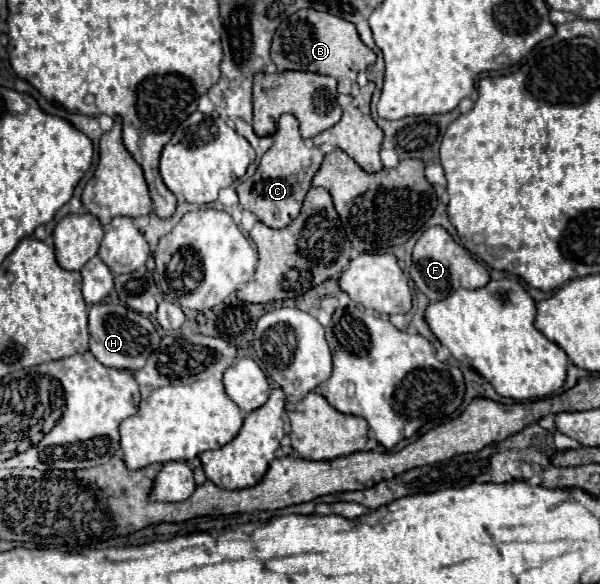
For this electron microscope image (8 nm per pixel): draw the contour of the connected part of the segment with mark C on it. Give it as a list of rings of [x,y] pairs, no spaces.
[[[292,114],[280,116],[278,130],[272,138],[274,138],[272,148],[262,156],[256,168],[252,190],[238,192],[238,198],[242,208],[250,210],[262,224],[270,228],[286,228],[300,214],[304,196],[312,184],[314,174],[322,164],[324,154],[318,148],[306,148],[298,130],[298,120]]]

